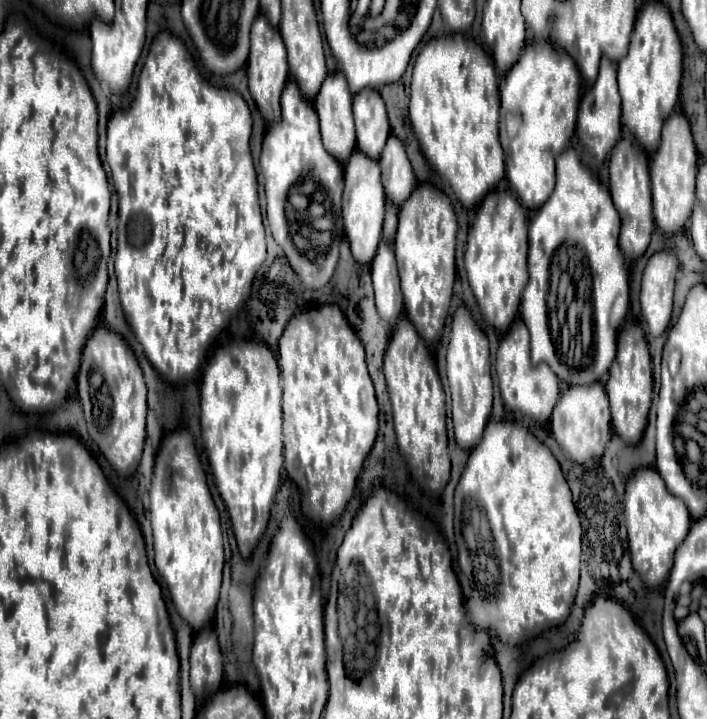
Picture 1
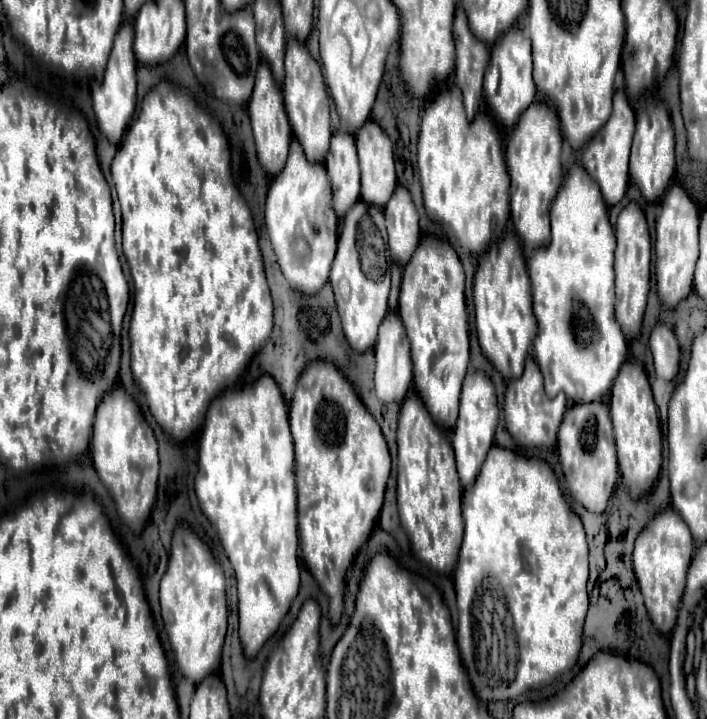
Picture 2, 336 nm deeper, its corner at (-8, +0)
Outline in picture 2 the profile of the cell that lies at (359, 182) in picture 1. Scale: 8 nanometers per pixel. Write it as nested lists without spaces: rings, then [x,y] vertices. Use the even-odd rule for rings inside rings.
[[[358,200],[348,210],[344,220],[340,222],[338,252],[336,252],[336,260],[332,264],[332,270],[330,270],[330,282],[334,288],[334,296],[336,296],[336,304],[338,304],[338,312],[340,312],[340,320],[344,326],[346,340],[358,352],[366,352],[366,350],[374,348],[376,336],[378,336],[378,326],[388,312],[388,292],[390,292],[388,280],[382,280],[382,282],[370,280],[370,278],[366,278],[366,274],[360,268],[358,248],[356,248],[356,228],[358,228],[360,218],[368,212],[368,208],[370,208],[368,204]]]

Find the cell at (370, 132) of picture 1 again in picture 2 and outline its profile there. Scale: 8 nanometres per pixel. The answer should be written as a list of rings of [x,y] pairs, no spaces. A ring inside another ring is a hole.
[[[368,120],[356,132],[356,148],[362,170],[360,198],[370,206],[384,206],[396,188],[394,146],[382,128]]]

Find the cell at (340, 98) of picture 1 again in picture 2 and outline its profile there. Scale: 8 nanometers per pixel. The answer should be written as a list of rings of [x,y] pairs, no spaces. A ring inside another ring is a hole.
[[[336,130],[332,134],[324,166],[334,190],[334,210],[338,218],[342,218],[360,198],[360,168],[356,160],[354,136],[348,136],[344,130]]]

